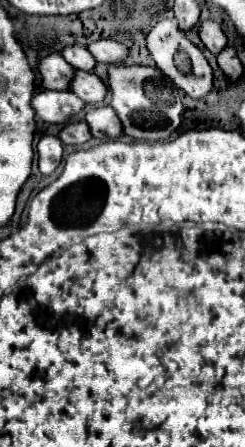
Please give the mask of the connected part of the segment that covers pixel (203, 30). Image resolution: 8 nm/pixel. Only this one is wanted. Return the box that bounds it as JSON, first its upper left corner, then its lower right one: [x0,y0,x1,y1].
[198,20,226,54]

